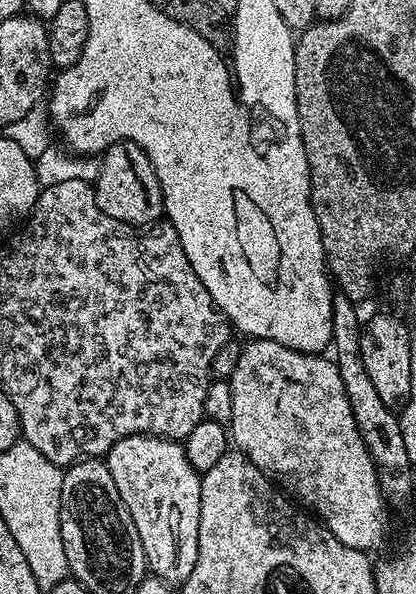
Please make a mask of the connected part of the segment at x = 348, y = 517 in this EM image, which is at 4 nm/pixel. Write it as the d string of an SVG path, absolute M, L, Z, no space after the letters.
M257 338L248 341L246 344L248 346L244 345L240 349L237 368L233 368L233 376L229 380L231 391L233 392L233 416L229 423L230 441L234 443L240 454L246 454L248 460L268 478L276 483L284 482L287 485L285 487L286 493L298 499L308 511L314 512L318 521L324 523L327 529L333 532L333 536L337 536L337 540L341 540L341 544L349 544L349 548L357 548L364 552L372 552L371 550L377 549L382 544L383 537L387 534L387 509L389 509L389 503L379 487L379 477L375 471L375 462L365 448L365 440L361 440L357 420L353 420L353 408L349 404L345 384L341 384L339 369L335 367L334 361L327 356L302 354L293 348L285 348L273 340L265 340L264 338Z

